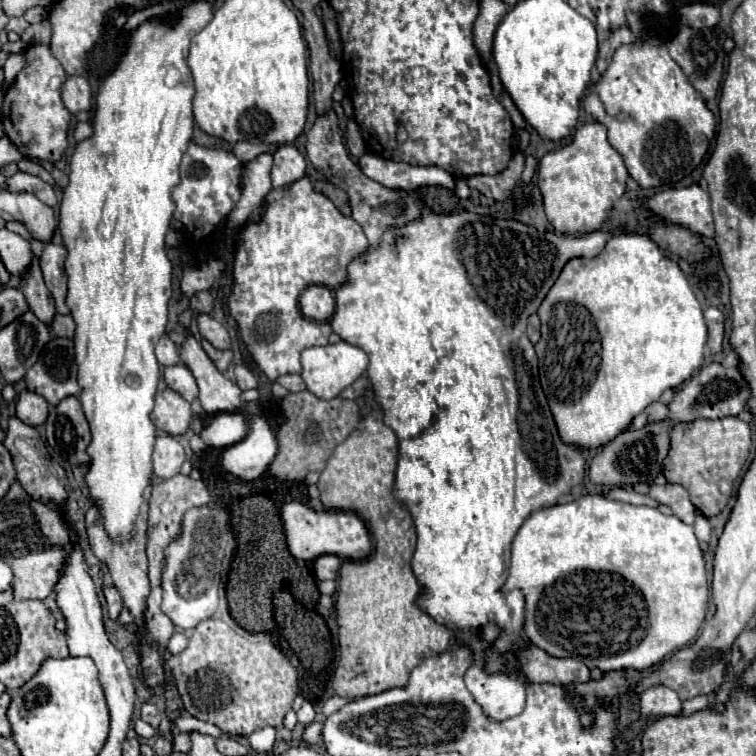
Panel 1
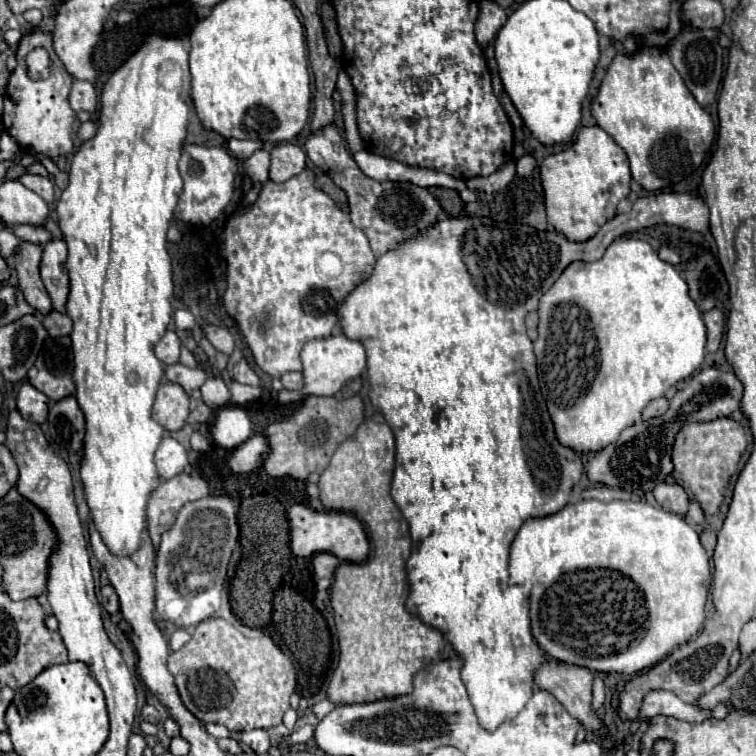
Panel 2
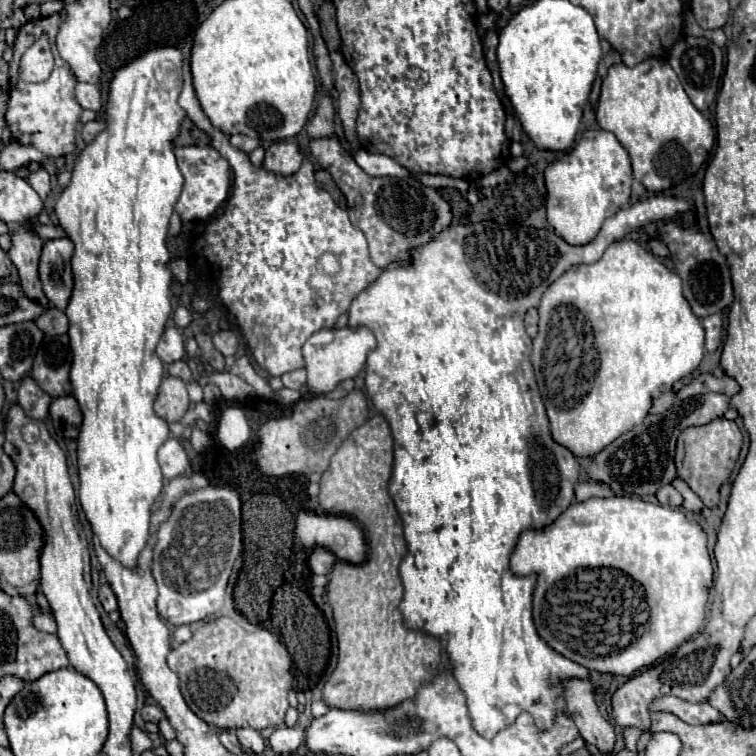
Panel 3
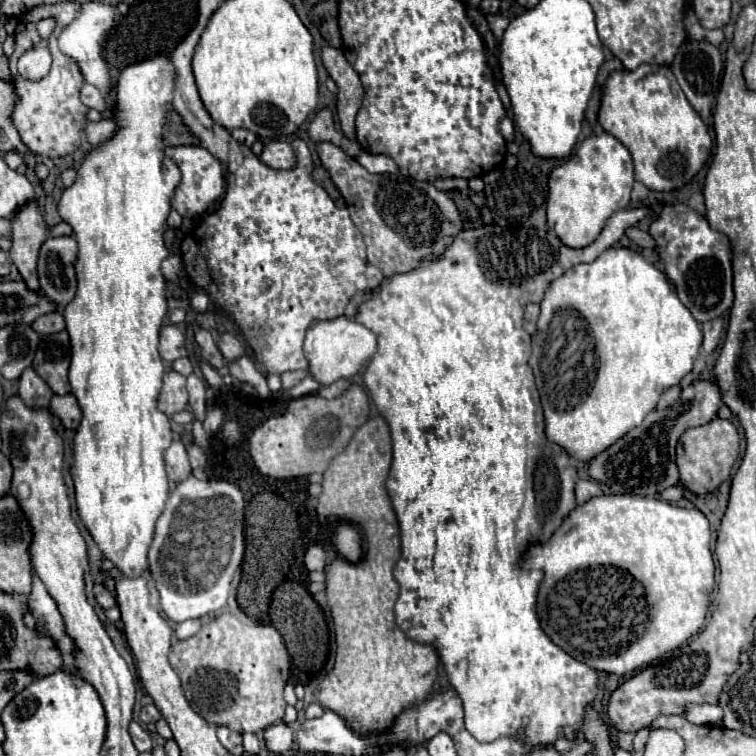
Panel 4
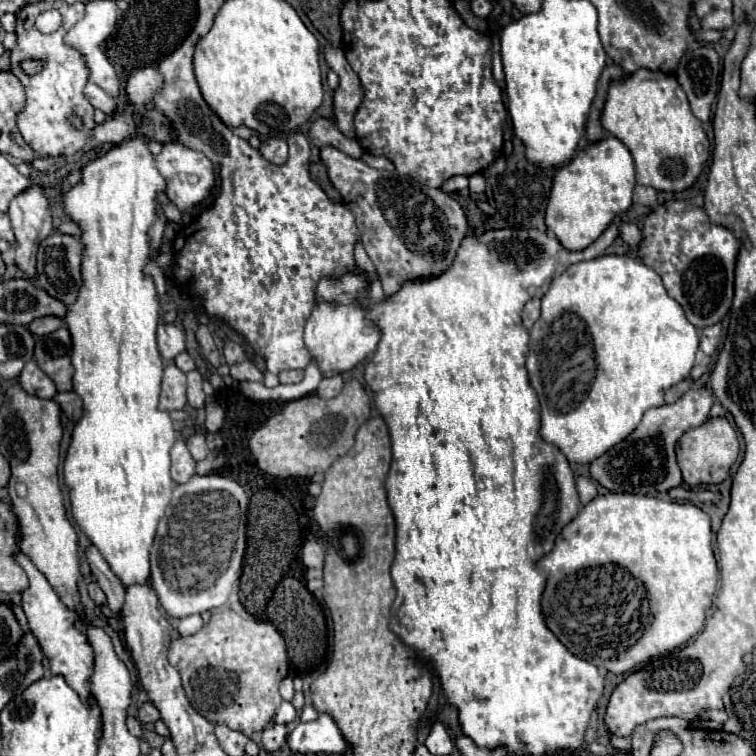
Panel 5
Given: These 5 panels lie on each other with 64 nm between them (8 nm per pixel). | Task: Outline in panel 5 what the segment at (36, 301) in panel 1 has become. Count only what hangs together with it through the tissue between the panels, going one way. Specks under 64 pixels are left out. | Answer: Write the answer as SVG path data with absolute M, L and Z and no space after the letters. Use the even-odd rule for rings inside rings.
M30 186L18 194L10 204L8 218L16 236L16 266L34 282L38 246L46 236L54 232L44 190Z

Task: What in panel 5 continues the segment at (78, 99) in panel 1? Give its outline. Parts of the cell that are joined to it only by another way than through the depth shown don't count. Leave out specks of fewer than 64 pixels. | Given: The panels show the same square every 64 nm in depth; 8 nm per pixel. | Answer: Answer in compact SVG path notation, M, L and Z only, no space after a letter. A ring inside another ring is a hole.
M86 84L86 88L84 88L84 96L86 96L86 100L94 106L94 108L98 108L98 110L102 110L104 114L112 114L114 112L114 106L116 106L116 102L114 102L114 98L110 98L102 88L98 88L96 84Z

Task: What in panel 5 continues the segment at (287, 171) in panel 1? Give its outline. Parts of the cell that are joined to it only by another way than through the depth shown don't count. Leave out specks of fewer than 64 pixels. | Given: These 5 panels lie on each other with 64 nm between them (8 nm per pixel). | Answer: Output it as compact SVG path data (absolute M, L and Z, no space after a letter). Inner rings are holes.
M282 138L262 140L260 154L262 154L268 162L272 162L272 164L276 164L276 166L286 164L286 160L288 160L288 144L286 144L286 140L282 140Z

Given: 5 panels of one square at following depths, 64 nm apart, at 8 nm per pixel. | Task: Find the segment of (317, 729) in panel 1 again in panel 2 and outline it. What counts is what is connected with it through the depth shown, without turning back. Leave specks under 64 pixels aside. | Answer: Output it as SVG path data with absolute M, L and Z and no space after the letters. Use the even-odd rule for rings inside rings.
M306 724L300 730L292 732L288 738L284 738L282 744L280 744L280 748L288 748L288 746L294 746L294 744L308 744L312 740L314 740L314 726Z

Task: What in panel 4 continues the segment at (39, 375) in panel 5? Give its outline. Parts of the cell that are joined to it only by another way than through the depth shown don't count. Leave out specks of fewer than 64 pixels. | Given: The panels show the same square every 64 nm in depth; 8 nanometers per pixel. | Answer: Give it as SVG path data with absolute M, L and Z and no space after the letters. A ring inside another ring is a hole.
M26 368L20 376L18 396L24 400L24 404L28 404L28 408L46 408L50 404L52 390L34 372L34 368Z

